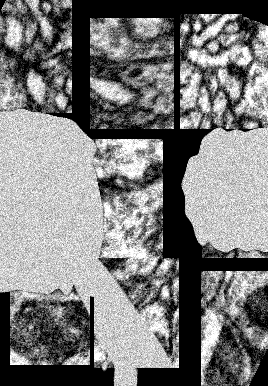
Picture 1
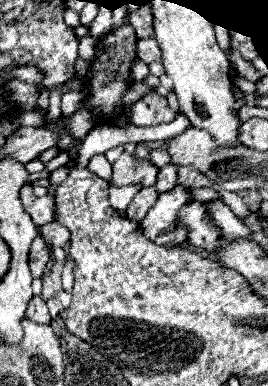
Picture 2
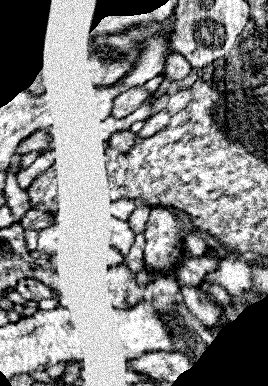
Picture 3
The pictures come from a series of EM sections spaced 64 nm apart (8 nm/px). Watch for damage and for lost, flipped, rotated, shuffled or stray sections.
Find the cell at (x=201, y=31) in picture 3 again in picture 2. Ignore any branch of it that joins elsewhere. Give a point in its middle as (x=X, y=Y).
(x=26, y=384)

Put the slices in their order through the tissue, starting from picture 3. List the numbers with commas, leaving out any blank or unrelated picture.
3, 2, 1

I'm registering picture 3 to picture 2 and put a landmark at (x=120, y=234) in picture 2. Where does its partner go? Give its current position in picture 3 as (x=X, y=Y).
(x=152, y=188)

